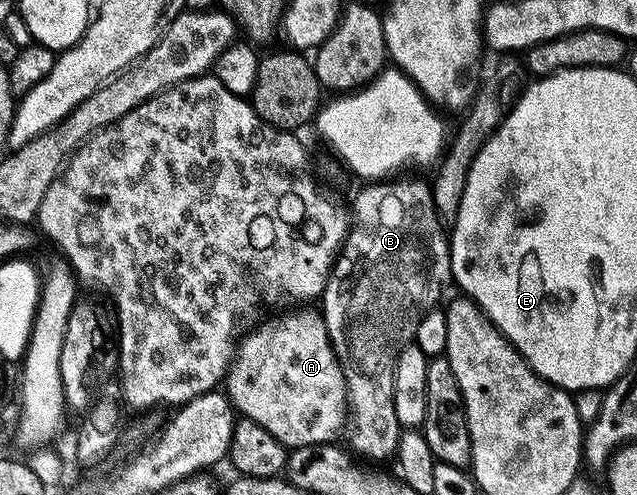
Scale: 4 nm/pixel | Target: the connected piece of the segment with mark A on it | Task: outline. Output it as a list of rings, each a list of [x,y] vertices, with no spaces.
[[[295,310],[292,316],[284,320],[271,320],[260,326],[256,332],[242,337],[231,370],[225,381],[225,392],[230,397],[236,413],[240,417],[265,426],[277,442],[284,444],[288,450],[329,444],[344,435],[349,423],[349,405],[347,402],[347,383],[343,367],[331,344],[329,330],[323,321],[322,311]]]

